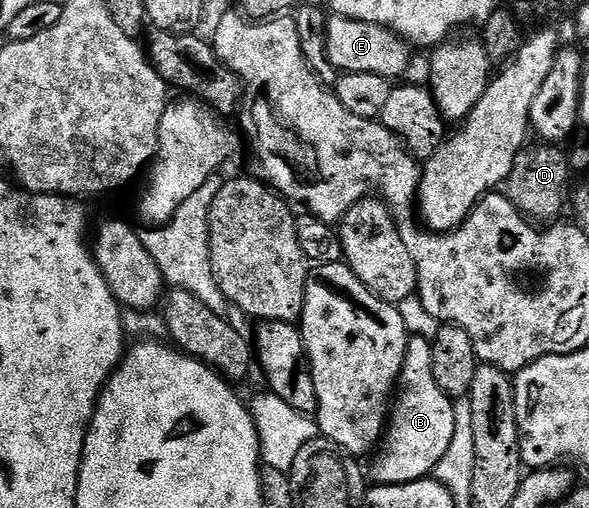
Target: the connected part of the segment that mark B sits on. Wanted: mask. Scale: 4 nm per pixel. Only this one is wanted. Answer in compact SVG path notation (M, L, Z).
M411 337L406 348L402 375L396 386L397 397L393 402L384 436L376 449L378 458L374 461L375 478L373 480L379 485L403 485L404 483L429 478L444 458L448 447L452 445L453 432L456 431L454 401L450 395L440 389L440 384L436 383L436 377L433 375L433 365L431 342L425 341L422 337Z

